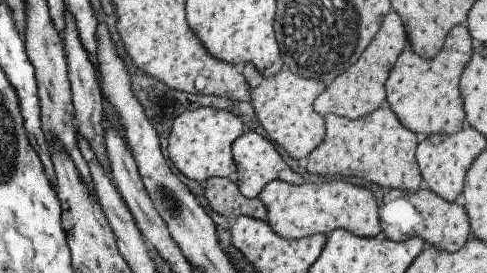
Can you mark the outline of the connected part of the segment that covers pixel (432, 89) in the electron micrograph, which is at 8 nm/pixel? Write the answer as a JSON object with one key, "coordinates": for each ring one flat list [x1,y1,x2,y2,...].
{"coordinates":[[457,25,449,31,443,49,437,53,437,57,429,61,417,57,413,51,403,51,397,57,397,63,385,83,387,105,397,115,399,123,403,127,409,127,409,131,417,135,457,133,463,125,463,109,457,81,469,57,471,57,471,39,463,25]]}

